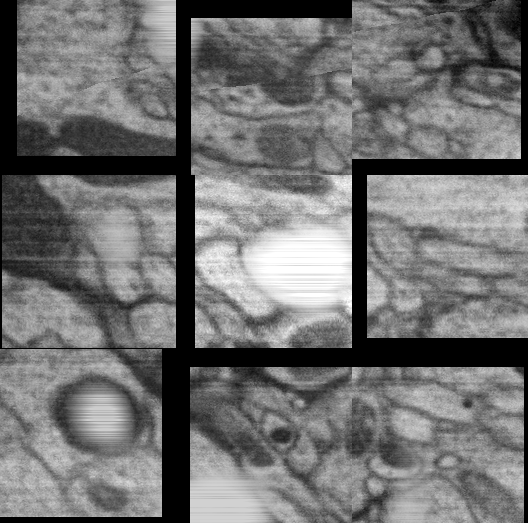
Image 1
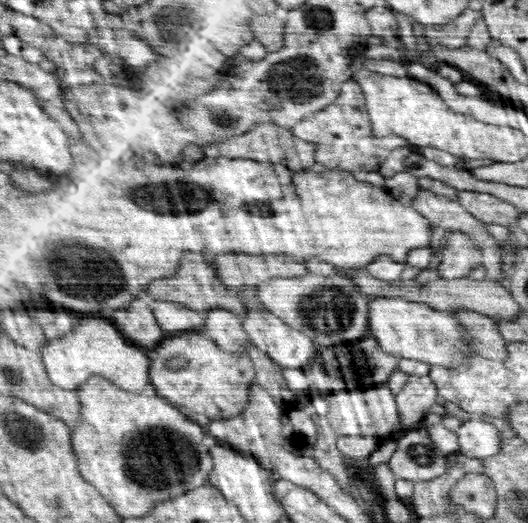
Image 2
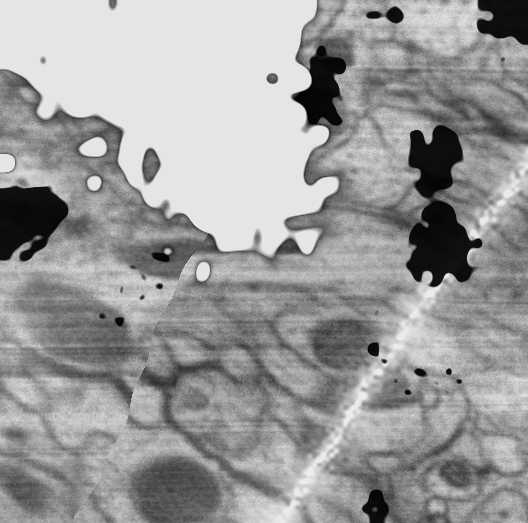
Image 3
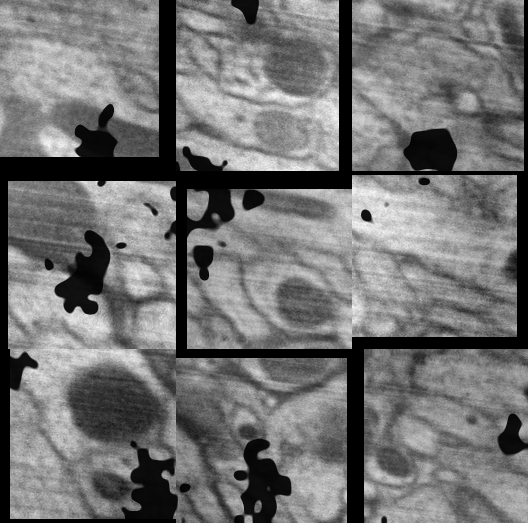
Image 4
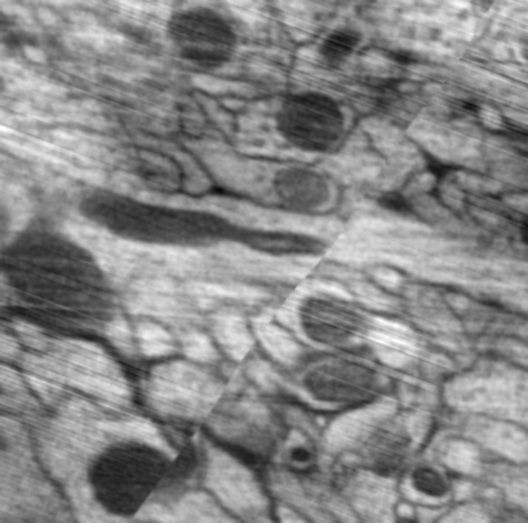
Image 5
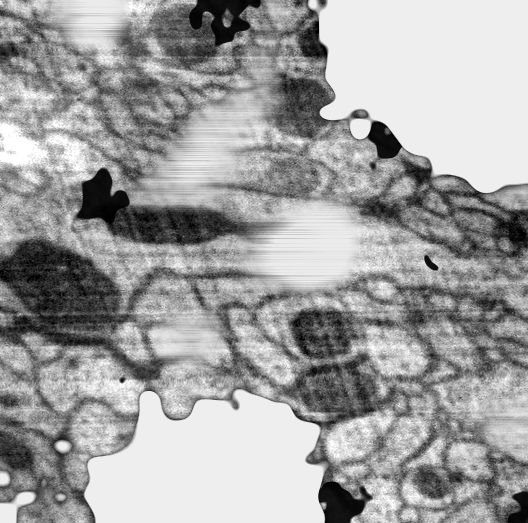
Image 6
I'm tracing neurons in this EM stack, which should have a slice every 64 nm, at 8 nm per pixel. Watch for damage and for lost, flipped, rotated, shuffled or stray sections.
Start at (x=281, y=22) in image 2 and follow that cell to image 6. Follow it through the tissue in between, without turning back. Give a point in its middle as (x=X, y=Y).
(x=258, y=64)

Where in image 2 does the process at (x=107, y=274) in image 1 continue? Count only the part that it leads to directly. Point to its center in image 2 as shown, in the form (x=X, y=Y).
(x=173, y=319)

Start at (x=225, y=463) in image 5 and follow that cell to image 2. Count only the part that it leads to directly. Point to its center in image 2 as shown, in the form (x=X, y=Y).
(x=244, y=483)

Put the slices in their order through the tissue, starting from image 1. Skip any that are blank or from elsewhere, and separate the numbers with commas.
1, 4, 5, 6, 3, 2

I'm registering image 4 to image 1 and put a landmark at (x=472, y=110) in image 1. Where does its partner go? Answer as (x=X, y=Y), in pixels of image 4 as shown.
(x=499, y=160)

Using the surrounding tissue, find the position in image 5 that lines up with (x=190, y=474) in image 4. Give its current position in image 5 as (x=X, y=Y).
(x=244, y=499)

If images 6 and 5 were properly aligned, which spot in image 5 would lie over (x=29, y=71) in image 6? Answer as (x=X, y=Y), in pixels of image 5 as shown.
(x=44, y=63)

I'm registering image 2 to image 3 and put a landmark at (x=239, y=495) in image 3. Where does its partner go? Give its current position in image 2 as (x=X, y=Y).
(x=218, y=458)

